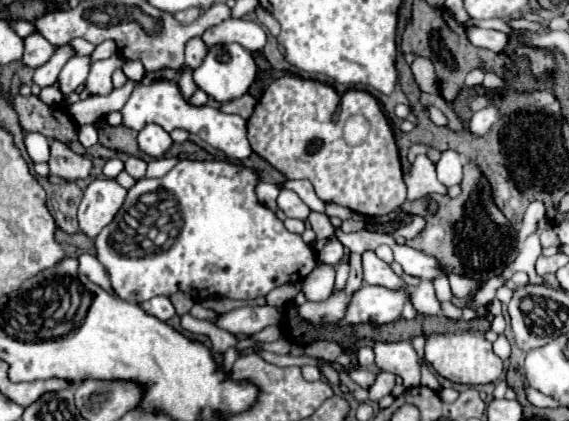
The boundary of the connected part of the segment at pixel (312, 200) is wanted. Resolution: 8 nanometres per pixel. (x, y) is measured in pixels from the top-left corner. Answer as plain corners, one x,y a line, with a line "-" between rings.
286,179
282,185
278,187
284,187
284,189
292,189
294,193
298,193
298,197
314,211
320,211
324,213
324,201
320,201
312,189
312,183
306,181
306,179

